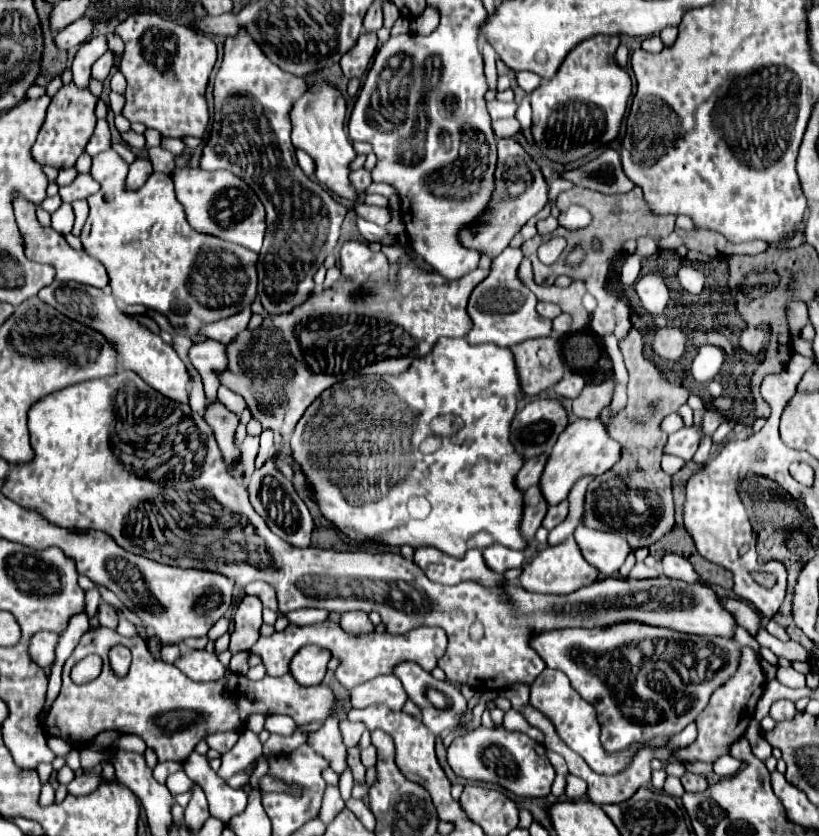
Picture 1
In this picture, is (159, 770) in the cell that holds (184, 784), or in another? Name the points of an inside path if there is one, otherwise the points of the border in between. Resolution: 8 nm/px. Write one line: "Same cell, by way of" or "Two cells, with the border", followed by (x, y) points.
Two cells, with the border (165, 784), (166, 779), (168, 778), (168, 775), (171, 775), (171, 772), (182, 771)

